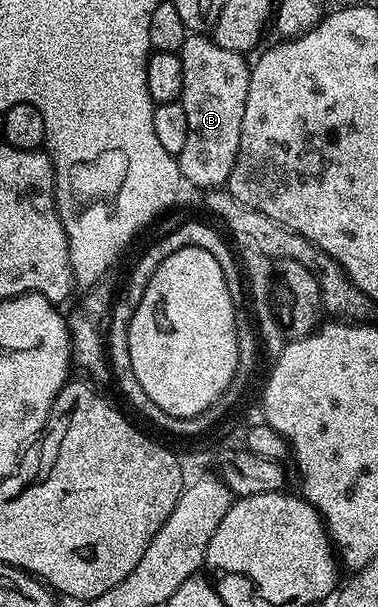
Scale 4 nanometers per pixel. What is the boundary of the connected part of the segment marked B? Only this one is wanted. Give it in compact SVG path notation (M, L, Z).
M210 35L187 36L180 56L184 67L180 103L184 107L184 116L188 118L188 139L184 143L184 151L176 155L178 170L187 186L195 185L201 191L220 189L229 182L236 155L240 151L240 127L244 123L244 103L248 103L252 65L243 54L220 47L220 43L216 43Z

